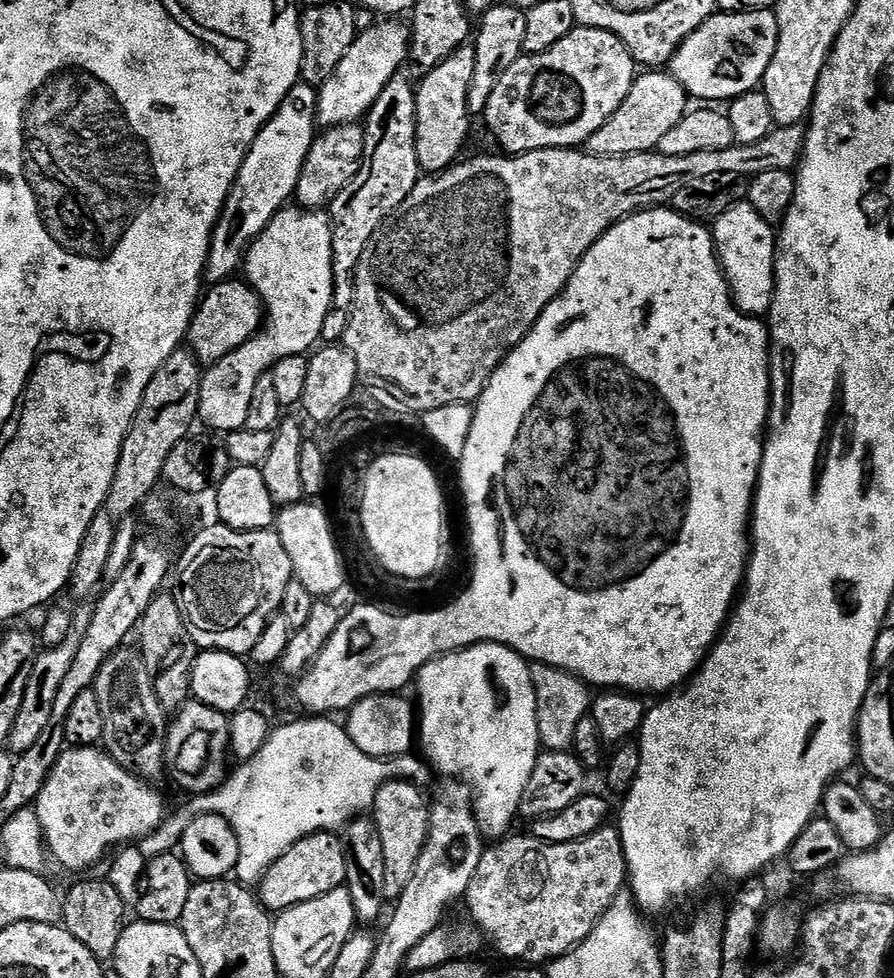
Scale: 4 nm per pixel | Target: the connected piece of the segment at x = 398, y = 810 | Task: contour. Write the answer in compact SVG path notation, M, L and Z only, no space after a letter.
M404 778L384 783L374 798L370 813L370 818L378 826L378 835L382 837L382 858L386 862L386 898L389 902L396 901L410 882L428 837L430 800L412 784L415 783Z

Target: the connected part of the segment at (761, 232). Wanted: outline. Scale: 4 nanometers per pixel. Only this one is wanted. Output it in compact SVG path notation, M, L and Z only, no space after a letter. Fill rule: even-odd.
M747 202L730 206L726 214L719 216L710 228L712 240L716 244L716 256L720 260L720 270L728 282L732 303L745 316L767 317L772 308L776 289L776 238L773 225L768 224Z

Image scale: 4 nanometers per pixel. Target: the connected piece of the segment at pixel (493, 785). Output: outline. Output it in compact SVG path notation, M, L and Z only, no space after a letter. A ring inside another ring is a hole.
M475 644L469 648L463 648L460 652L447 652L445 656L437 656L416 675L414 689L416 696L420 699L418 704L418 748L423 759L429 765L432 764L444 776L453 776L456 780L461 780L464 784L472 787L471 795L474 797L474 811L476 821L481 833L485 837L504 838L509 835L508 827L512 824L512 819L517 819L522 802L522 794L526 794L526 782L530 782L530 774L534 774L536 760L542 751L540 746L540 735L538 734L538 714L536 713L536 695L534 694L534 682L530 678L530 664L523 656L519 656L512 648L507 648L505 644Z

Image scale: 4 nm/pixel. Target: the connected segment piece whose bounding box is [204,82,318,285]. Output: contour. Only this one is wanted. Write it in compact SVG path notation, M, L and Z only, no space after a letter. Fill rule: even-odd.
M298 82L290 90L290 94L286 94L275 114L264 123L258 138L254 138L240 172L232 183L216 229L212 231L208 264L204 267L204 275L209 285L233 279L241 271L252 243L295 197L298 174L302 174L302 162L306 162L306 154L310 154L312 141L318 135L317 95L317 89Z

